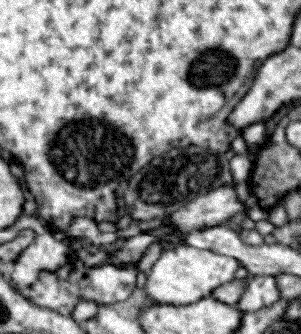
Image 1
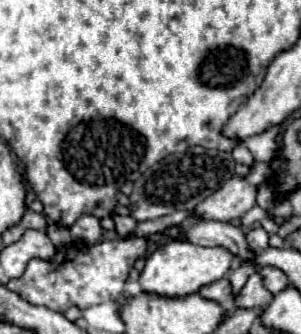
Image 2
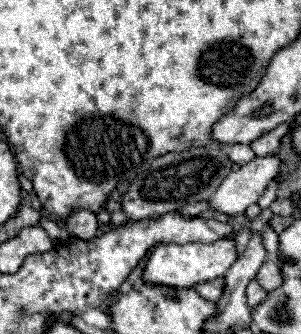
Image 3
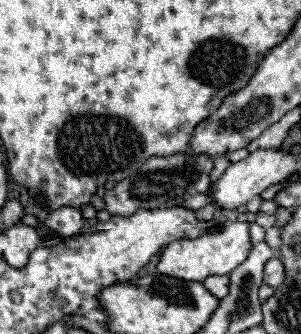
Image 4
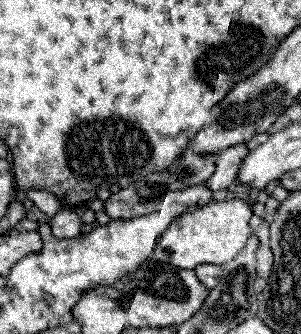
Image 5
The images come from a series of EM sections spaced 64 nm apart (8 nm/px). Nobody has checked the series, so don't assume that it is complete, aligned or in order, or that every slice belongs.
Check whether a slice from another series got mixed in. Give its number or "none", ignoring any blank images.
none

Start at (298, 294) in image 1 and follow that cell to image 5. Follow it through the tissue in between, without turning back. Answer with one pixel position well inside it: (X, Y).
(264, 257)

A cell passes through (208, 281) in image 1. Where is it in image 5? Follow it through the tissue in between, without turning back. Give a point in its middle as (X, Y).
(213, 234)

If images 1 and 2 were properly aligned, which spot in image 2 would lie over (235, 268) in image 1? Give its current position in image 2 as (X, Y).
(226, 266)

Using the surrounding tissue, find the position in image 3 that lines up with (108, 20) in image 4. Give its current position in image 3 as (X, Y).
(118, 18)

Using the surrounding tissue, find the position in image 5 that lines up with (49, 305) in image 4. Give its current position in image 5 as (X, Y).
(35, 317)

